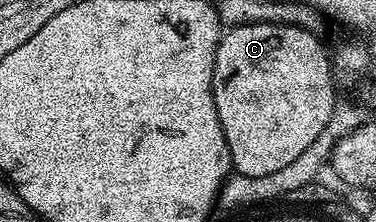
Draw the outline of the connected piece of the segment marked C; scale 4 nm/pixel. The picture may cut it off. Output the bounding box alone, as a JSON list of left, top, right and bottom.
[213,24,337,178]

